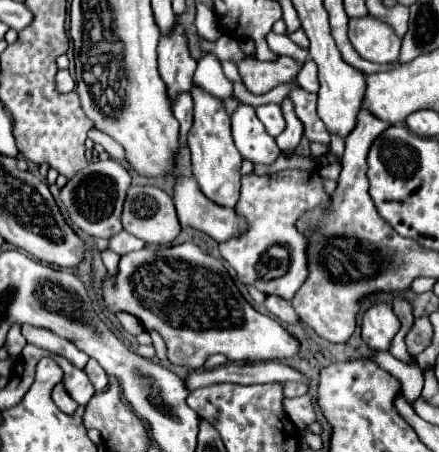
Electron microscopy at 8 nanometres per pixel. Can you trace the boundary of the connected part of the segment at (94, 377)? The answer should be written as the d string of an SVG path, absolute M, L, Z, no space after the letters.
M90 358L88 364L86 364L86 368L84 368L84 372L88 374L88 378L94 384L96 392L100 392L100 390L104 390L108 386L108 376L106 376L106 372L102 370L102 366L96 360Z

